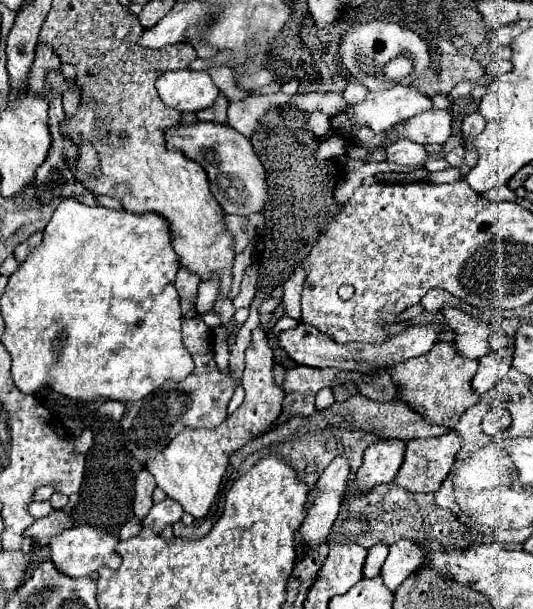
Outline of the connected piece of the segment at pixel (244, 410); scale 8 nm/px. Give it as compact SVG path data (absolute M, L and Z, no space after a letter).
M262 329L252 331L252 343L246 349L246 367L242 375L242 387L244 387L244 403L230 413L220 427L214 429L192 429L186 427L176 439L172 439L162 451L156 453L152 463L146 463L146 469L154 475L158 487L178 501L186 513L190 513L196 519L202 519L212 501L216 499L220 479L228 467L228 457L244 447L250 439L254 439L258 433L266 431L282 413L282 401L284 391L274 383L274 351L268 345L266 333Z

